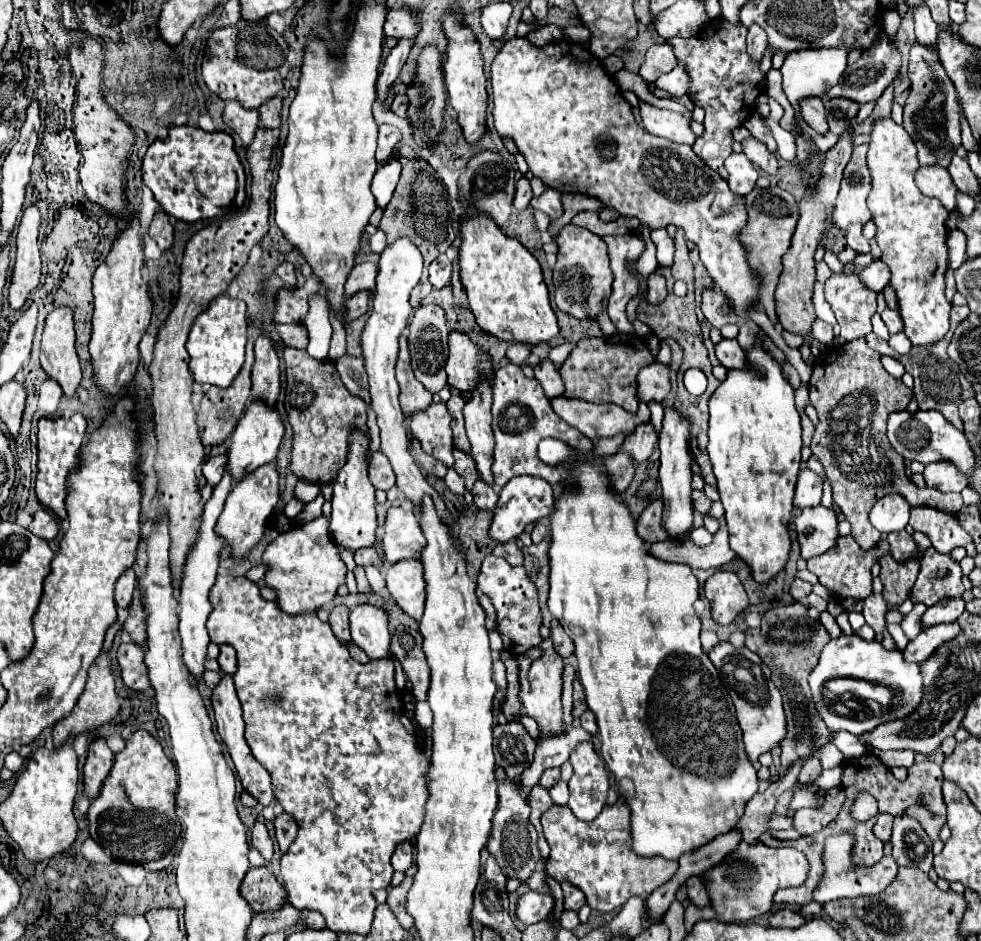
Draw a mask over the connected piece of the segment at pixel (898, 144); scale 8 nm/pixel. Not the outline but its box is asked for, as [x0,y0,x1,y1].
[867,118,951,344]

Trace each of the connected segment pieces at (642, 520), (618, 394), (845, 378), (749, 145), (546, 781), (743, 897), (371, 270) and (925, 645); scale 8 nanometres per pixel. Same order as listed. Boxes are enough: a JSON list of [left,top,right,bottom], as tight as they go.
[[637,499,669,542],[559,334,653,412],[809,338,963,550],[743,138,779,176],[539,768,561,790],[703,840,809,922],[345,262,377,296],[903,622,959,662]]

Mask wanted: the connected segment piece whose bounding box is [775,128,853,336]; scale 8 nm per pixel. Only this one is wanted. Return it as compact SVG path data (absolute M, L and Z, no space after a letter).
M847 128L839 136L839 142L831 150L827 150L827 154L825 154L821 182L815 188L807 190L803 200L801 200L801 216L797 222L797 230L793 234L793 240L791 240L787 254L783 256L783 272L781 272L777 290L775 290L775 304L777 304L779 322L785 330L789 330L793 334L805 336L811 330L811 324L815 318L813 304L811 304L811 292L813 292L813 284L815 284L813 254L815 254L817 242L825 230L825 220L829 218L829 214L835 206L839 184L843 180L843 170L845 170L847 162L851 160L851 154L853 154L853 132L851 132L851 128Z

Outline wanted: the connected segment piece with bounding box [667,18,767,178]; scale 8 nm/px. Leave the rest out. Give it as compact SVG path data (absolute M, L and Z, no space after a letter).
M715 18L711 20L705 30L699 34L699 36L693 36L693 38L671 38L667 42L673 42L675 46L675 54L677 54L677 60L679 60L679 66L683 66L691 78L691 88L689 88L689 98L693 100L695 106L701 106L705 110L705 120L703 120L703 126L705 126L705 134L699 136L693 144L693 150L695 154L709 166L713 168L715 172L719 172L723 178L727 178L727 170L723 166L725 158L733 154L731 150L731 144L733 144L733 130L743 126L743 122L755 112L753 106L755 106L755 100L757 96L765 90L767 86L767 78L765 78L765 72L759 70L759 60L753 60L749 54L747 54L747 44L745 44L745 36L747 36L747 28L743 24L731 24L727 22L725 18Z

